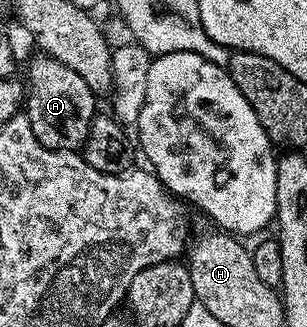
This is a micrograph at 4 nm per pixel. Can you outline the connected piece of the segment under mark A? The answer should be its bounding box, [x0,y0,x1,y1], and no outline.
[25,53,97,152]

